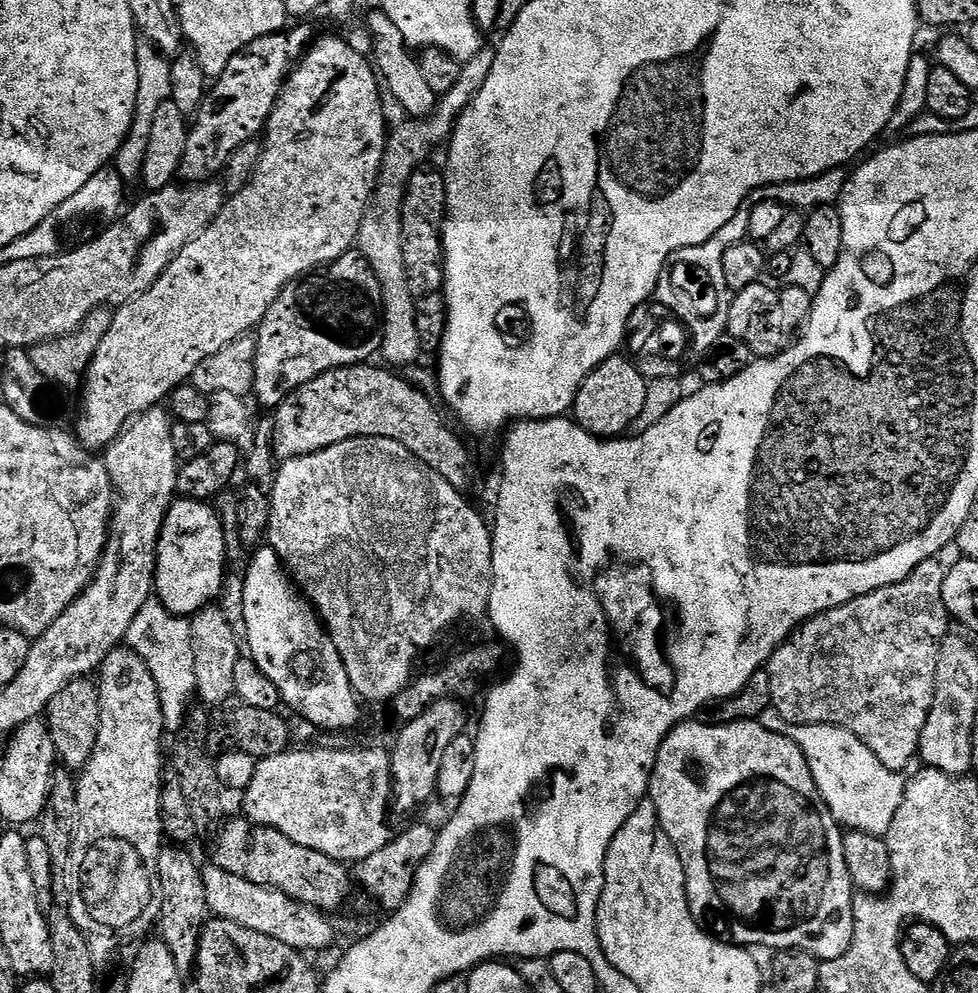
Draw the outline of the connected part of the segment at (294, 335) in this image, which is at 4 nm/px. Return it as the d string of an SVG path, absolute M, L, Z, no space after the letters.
M349 250L331 266L317 270L299 280L292 280L278 294L278 298L266 310L255 333L256 364L252 391L254 399L264 408L279 408L290 393L306 386L314 378L335 368L362 364L373 359L384 342L382 313L384 295L382 286L366 258L359 250Z

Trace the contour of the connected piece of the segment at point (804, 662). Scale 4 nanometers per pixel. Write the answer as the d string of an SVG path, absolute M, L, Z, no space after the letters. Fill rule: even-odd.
M939 559L922 562L912 573L902 582L882 586L870 594L856 596L850 602L838 606L834 610L826 610L822 614L812 616L805 623L795 628L785 640L772 652L772 657L768 659L766 671L770 678L770 694L772 695L772 707L786 718L786 722L791 724L801 724L810 726L811 724L829 724L850 730L854 738L858 738L868 749L886 766L886 770L903 773L904 767L913 759L917 759L920 749L920 738L922 736L922 726L926 724L926 718L930 712L934 698L934 678L936 677L936 667L938 666L938 650L940 643L945 636L949 635L950 617L946 610L946 602L942 598L942 582L944 581L945 565L940 565Z

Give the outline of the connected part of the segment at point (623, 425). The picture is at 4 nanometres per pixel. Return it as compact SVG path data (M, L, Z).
M617 354L604 360L584 379L576 395L574 419L591 436L620 438L645 405L648 380L632 364L627 355Z

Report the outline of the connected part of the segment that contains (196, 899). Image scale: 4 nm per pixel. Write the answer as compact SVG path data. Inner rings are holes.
M178 846L163 847L159 854L156 875L157 892L160 893L158 936L170 950L170 954L174 955L175 965L183 976L189 975L195 969L201 930L208 920L201 869L187 852L187 849Z

